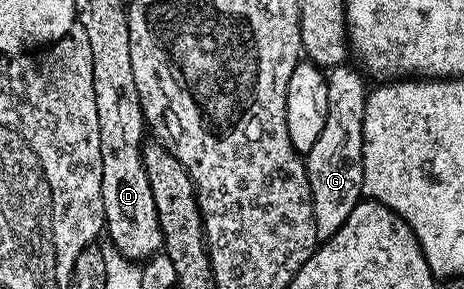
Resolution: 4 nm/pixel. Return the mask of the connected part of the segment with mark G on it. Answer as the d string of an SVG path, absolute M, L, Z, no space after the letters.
M342 65L328 72L328 108L327 121L319 139L311 151L304 156L305 172L309 174L311 197L313 198L313 216L318 236L327 240L337 234L337 230L351 217L351 209L362 198L363 192L363 117L367 86L361 80L362 72L356 66Z

